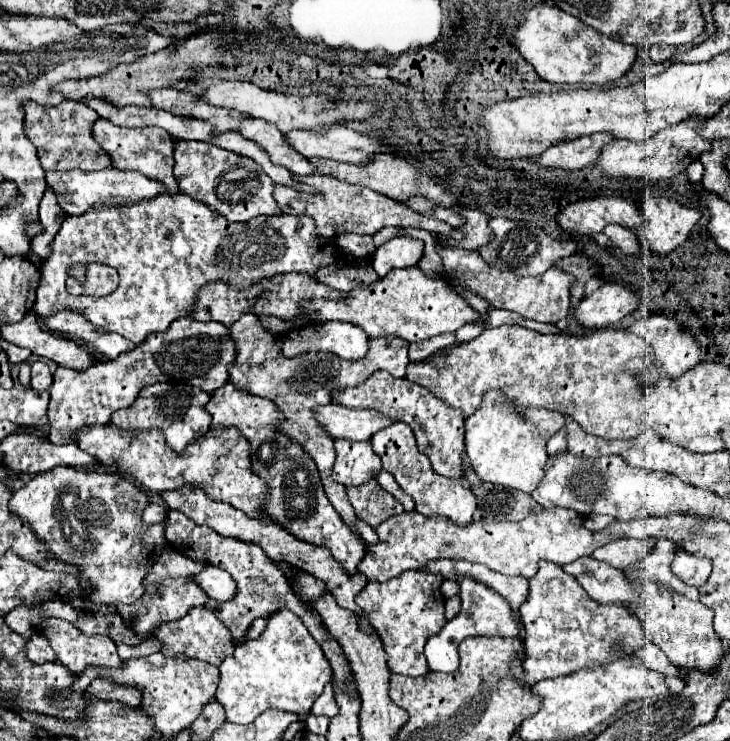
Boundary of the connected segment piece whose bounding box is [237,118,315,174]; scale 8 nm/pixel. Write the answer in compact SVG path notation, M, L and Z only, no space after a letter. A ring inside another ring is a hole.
M247 118L243 120L243 126L237 132L243 134L243 138L251 138L259 146L263 146L263 150L271 158L271 164L287 166L287 170L291 170L293 174L313 174L315 172L315 168L285 142L285 136L273 124Z

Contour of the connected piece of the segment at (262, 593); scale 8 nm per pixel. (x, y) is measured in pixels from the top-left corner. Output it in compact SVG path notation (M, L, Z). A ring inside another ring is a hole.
M171 510L169 516L167 516L165 538L167 538L167 542L173 544L173 548L187 548L185 556L203 558L207 564L213 564L213 566L227 570L231 574L231 578L235 580L235 584L237 584L235 598L231 598L227 602L215 602L213 598L209 598L205 602L205 608L215 612L215 616L229 628L235 644L247 642L247 632L249 632L255 618L269 616L269 614L273 614L275 610L281 610L281 608L291 608L303 620L303 624L307 626L311 636L321 644L325 656L331 662L331 668L333 668L337 682L345 682L347 678L351 678L349 662L343 656L343 650L337 644L337 640L331 634L327 634L327 630L323 628L323 622L319 622L321 620L319 614L311 612L307 606L301 604L301 600L291 592L287 578L285 578L285 572L279 570L279 566L275 562L271 562L259 546L247 544L247 542L241 542L241 540L235 540L235 538L225 538L225 536L217 534L215 530L211 530L207 526L195 524L185 514L175 512L175 510Z

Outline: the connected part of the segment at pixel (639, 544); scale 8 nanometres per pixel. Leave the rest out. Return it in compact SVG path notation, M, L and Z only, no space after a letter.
M625 538L625 540L609 542L607 546L599 546L599 550L595 550L591 556L623 570L627 564L635 564L643 560L643 554L647 554L653 546L655 546L655 538L651 540L627 540Z

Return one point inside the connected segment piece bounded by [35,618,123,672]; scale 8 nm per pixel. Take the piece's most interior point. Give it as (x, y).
(75, 650)

